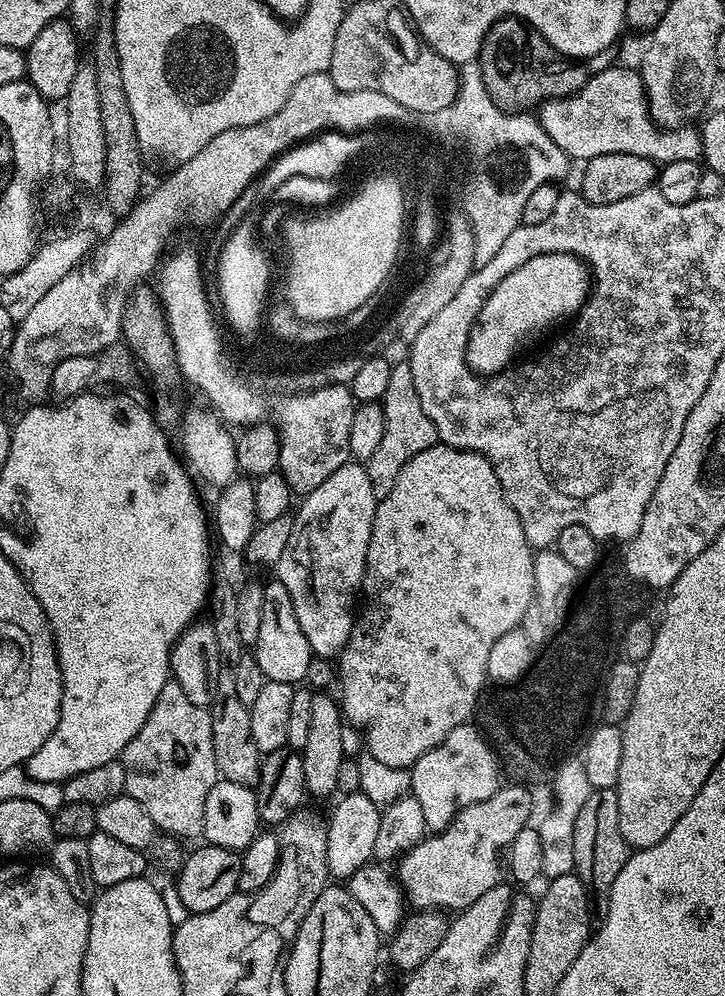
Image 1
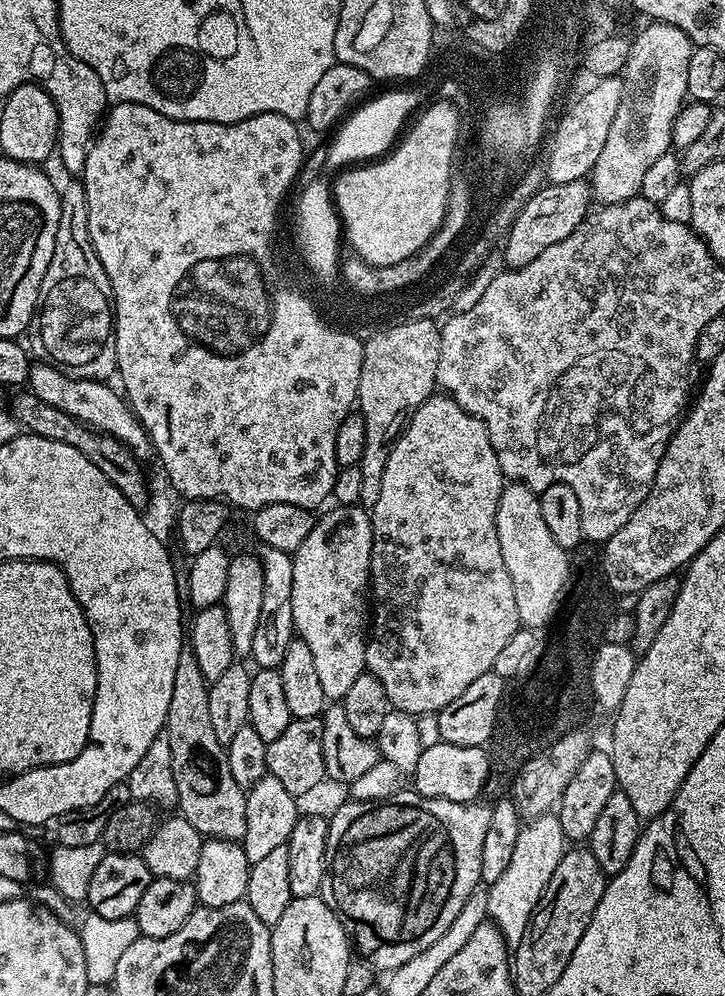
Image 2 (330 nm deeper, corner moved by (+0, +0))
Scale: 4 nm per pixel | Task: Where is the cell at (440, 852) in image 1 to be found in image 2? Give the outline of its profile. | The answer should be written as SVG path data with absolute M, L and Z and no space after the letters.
M415 794L403 796L395 802L373 803L369 807L372 809L361 816L356 816L355 803L340 804L336 813L331 813L328 822L332 847L330 903L340 915L355 955L376 970L391 970L402 966L402 962L410 962L414 954L422 954L426 946L438 942L438 938L446 934L450 922L458 918L470 894L482 884L482 842L490 827L489 805L484 802L463 804Z

